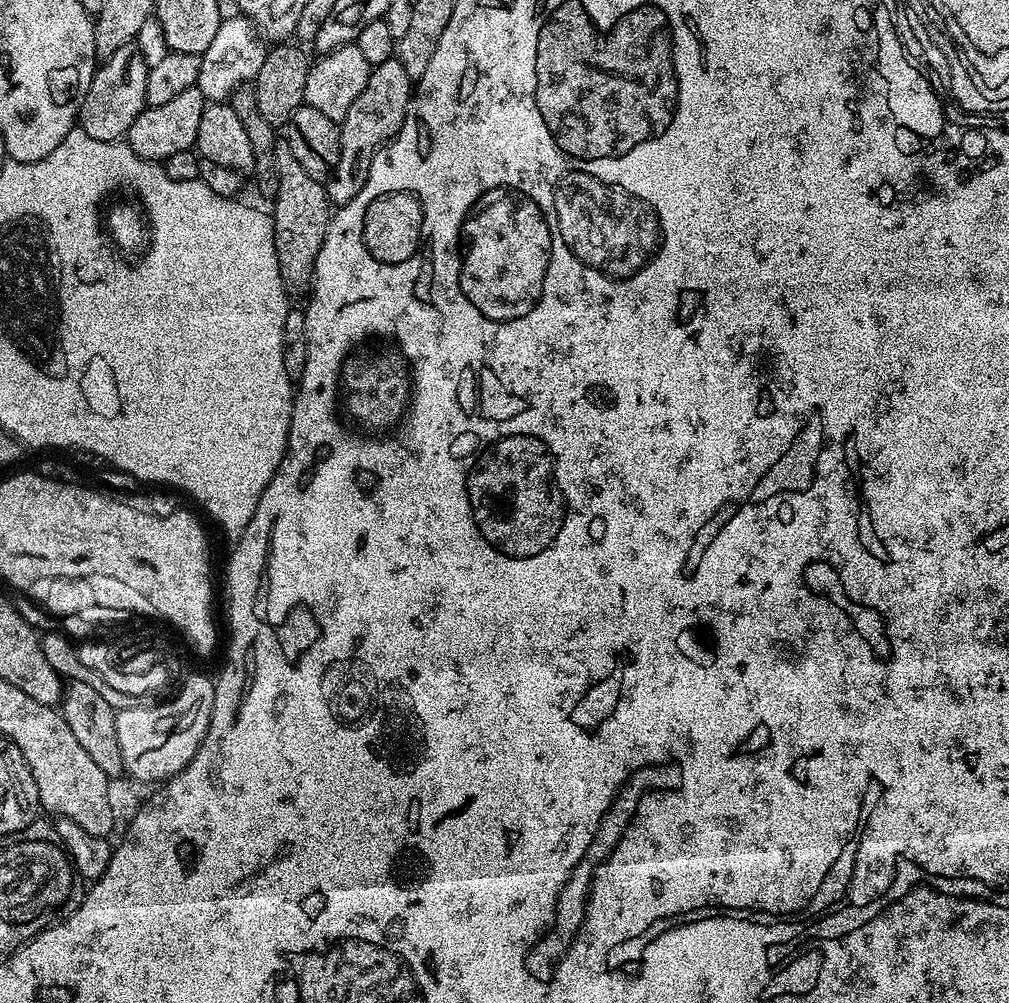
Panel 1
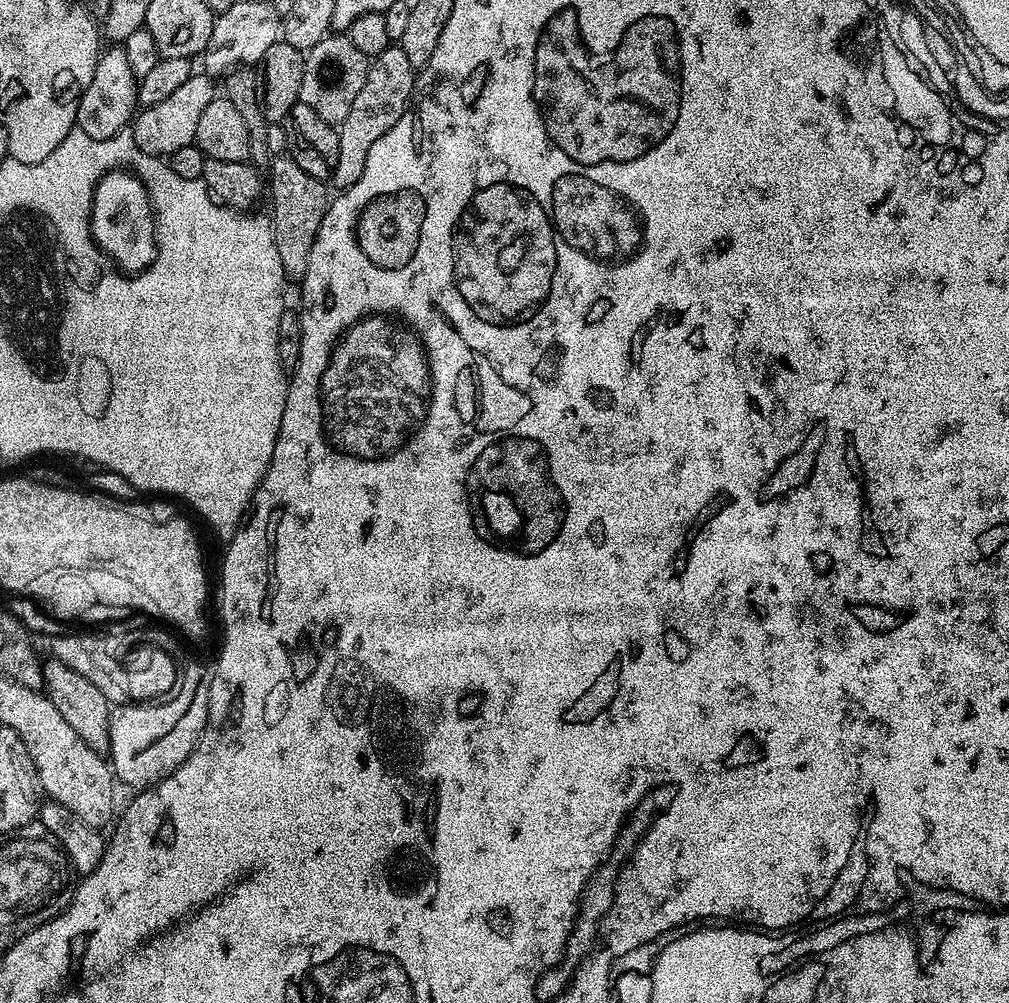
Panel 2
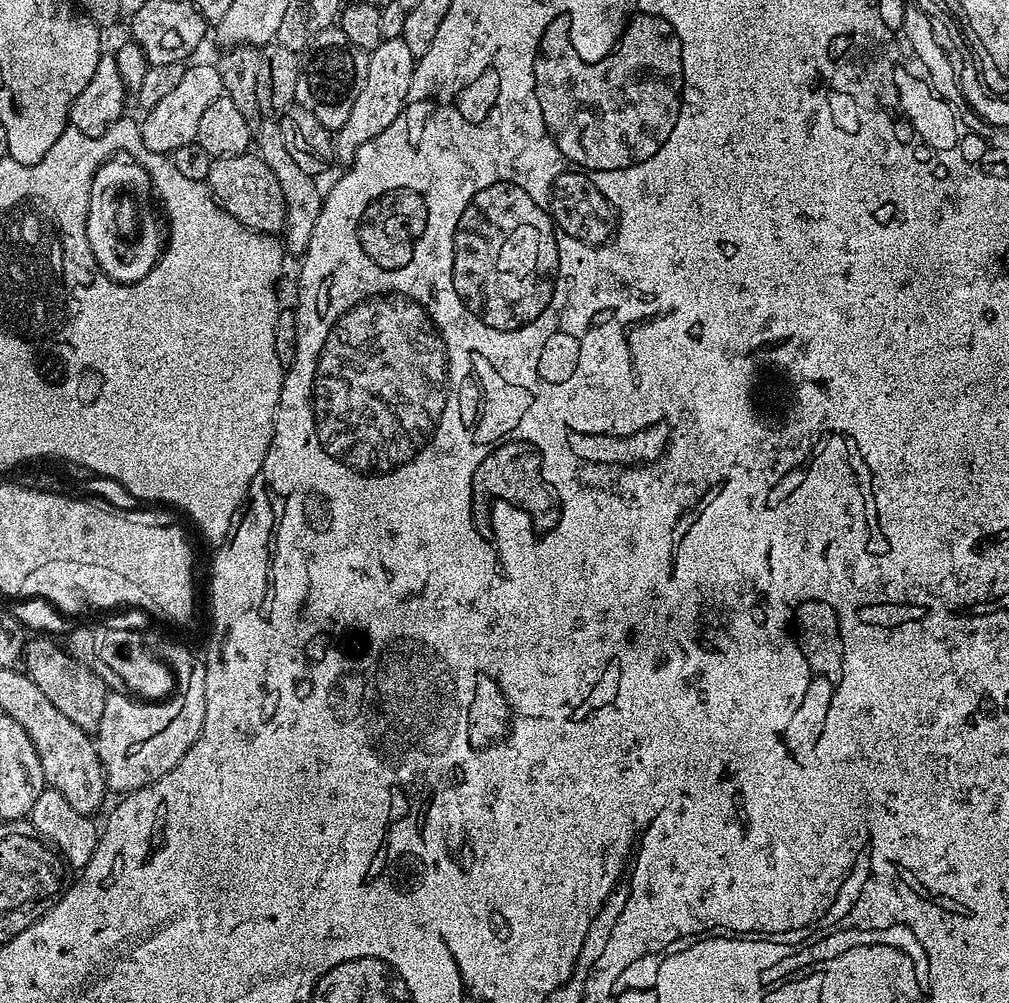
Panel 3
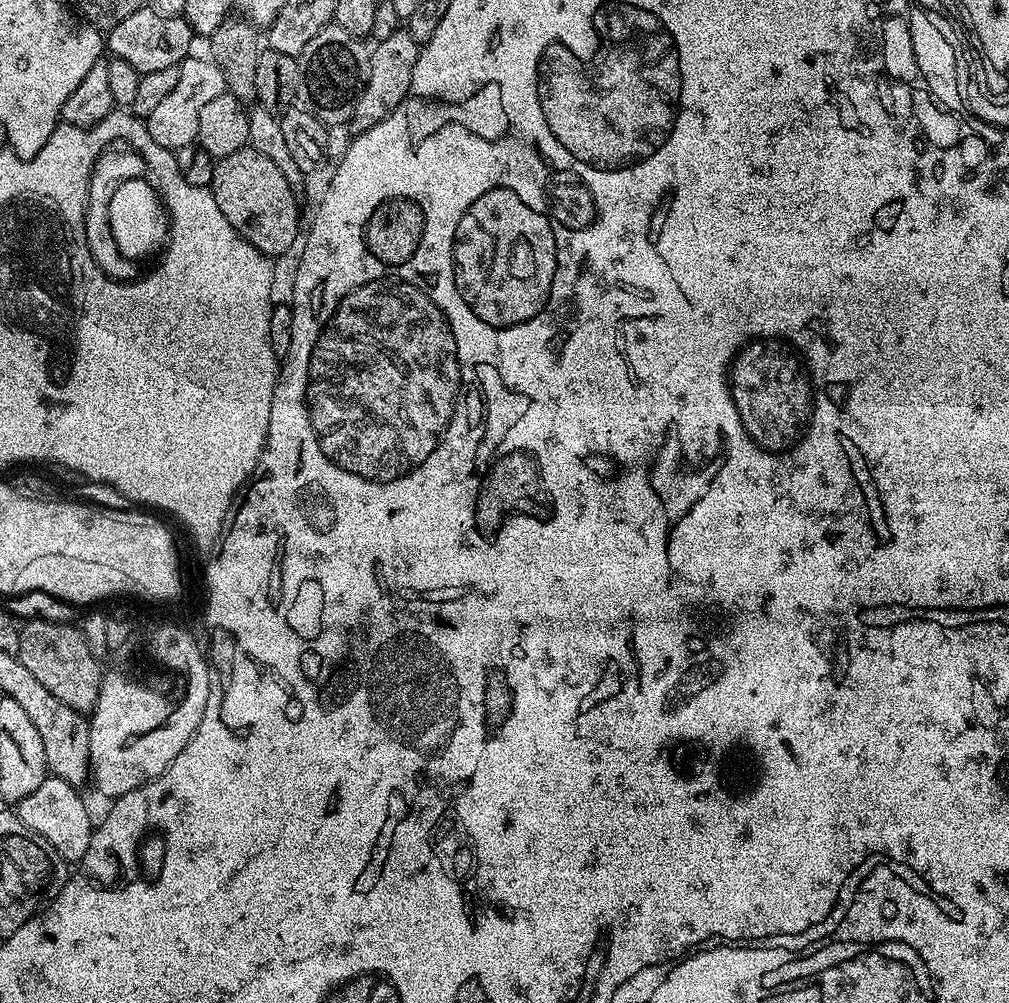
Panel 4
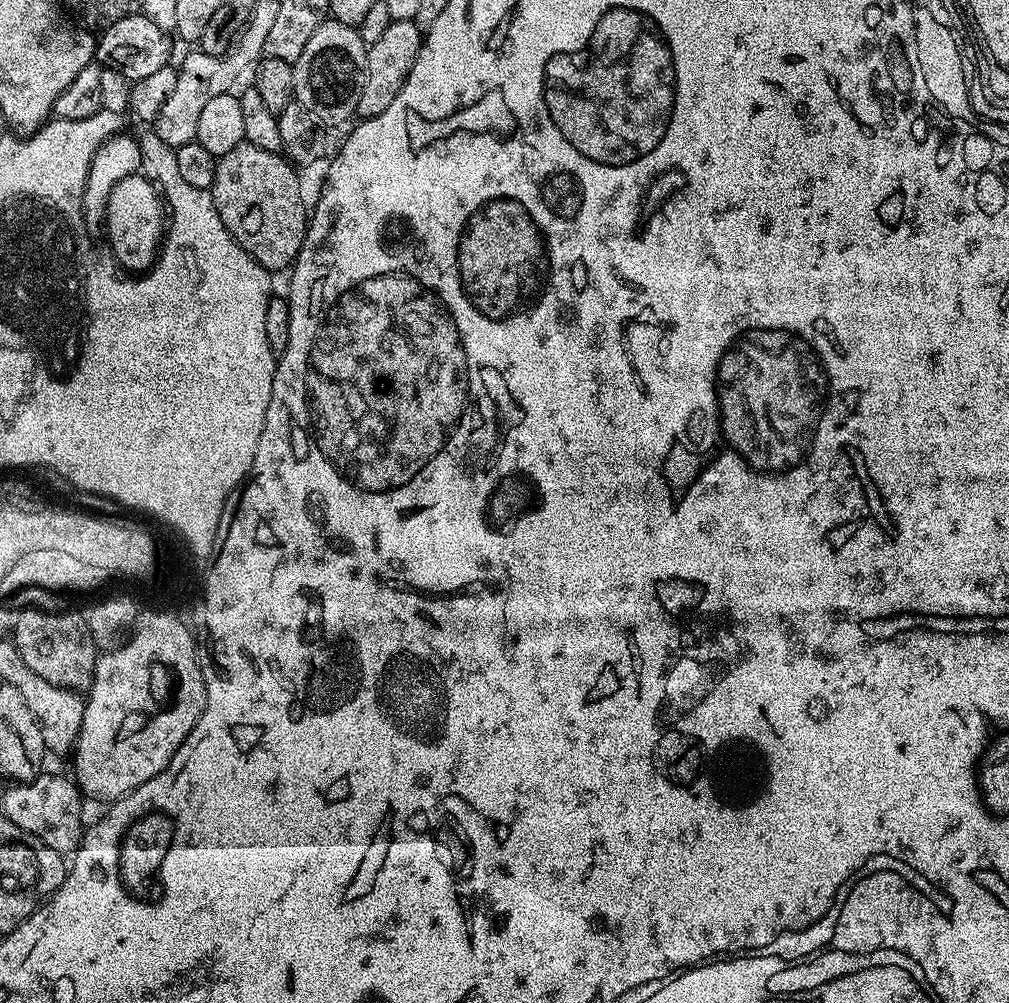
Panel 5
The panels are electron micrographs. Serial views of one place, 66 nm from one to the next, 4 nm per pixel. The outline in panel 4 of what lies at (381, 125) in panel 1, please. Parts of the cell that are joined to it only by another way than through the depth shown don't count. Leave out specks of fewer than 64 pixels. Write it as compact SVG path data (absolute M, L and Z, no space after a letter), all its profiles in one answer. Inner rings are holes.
M398 30L390 34L390 38L379 41L371 49L368 62L368 81L354 106L354 114L350 121L353 133L359 134L378 126L394 109L403 104L410 90L410 82L414 78L414 66L420 57L421 45L407 30Z

